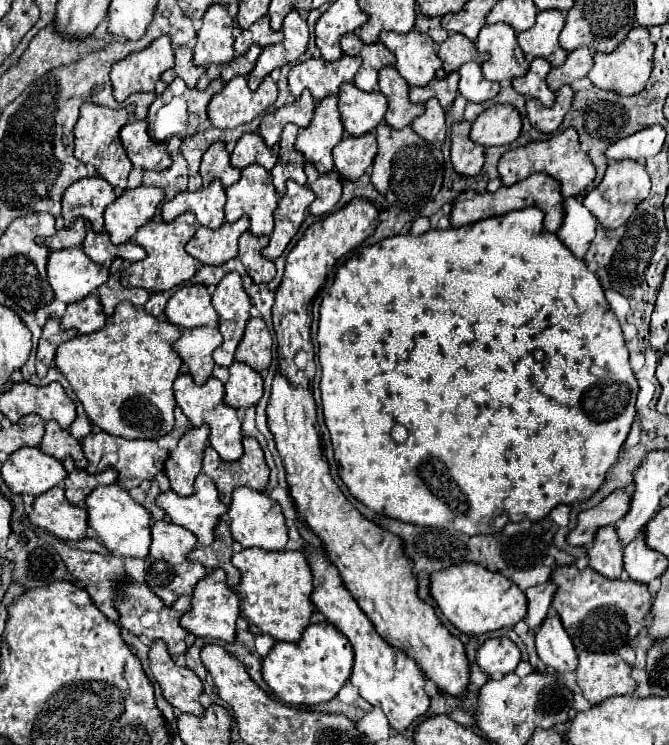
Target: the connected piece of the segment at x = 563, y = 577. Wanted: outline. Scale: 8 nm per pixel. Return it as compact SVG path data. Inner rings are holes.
M574 564L556 568L550 574L550 582L556 584L552 608L578 652L618 652L622 646L632 644L634 636L644 628L644 618L650 612L650 592L644 584L610 580L592 568L578 570Z

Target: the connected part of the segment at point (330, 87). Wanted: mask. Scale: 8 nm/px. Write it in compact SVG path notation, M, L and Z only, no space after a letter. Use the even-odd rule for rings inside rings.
M344 54L336 62L328 62L324 58L308 58L296 64L290 70L288 86L294 96L300 96L304 88L308 88L316 102L320 102L328 94L338 94L340 84L352 82L362 60L358 56Z

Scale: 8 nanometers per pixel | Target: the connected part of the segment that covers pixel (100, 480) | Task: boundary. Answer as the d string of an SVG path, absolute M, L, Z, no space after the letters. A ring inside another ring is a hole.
M72 458L62 462L68 476L64 480L64 490L66 490L66 498L68 502L76 504L76 506L84 506L86 496L98 488L98 486L108 486L114 484L118 480L118 472L114 468L104 470L102 474L88 474L86 470L78 470L72 462Z

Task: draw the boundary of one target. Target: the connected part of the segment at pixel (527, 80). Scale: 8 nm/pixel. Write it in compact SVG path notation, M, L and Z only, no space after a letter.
M534 58L534 62L530 64L528 74L512 80L512 86L516 92L520 92L522 96L534 96L538 98L544 106L552 106L554 104L554 92L548 88L546 84L546 76L550 72L550 64L544 58Z

